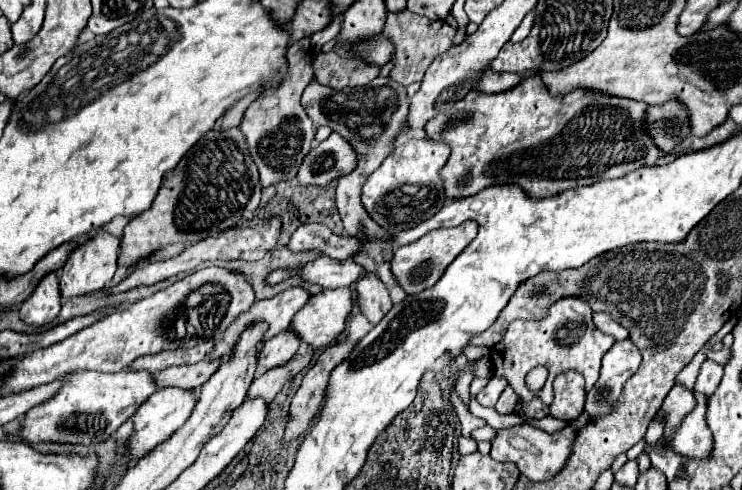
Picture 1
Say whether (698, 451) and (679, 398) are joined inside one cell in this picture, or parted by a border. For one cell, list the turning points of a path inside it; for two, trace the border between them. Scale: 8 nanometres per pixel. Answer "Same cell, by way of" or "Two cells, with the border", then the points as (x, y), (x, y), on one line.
Two cells, with the border (664, 437), (674, 433), (680, 426), (682, 419), (694, 410), (694, 407), (697, 405), (696, 399)

